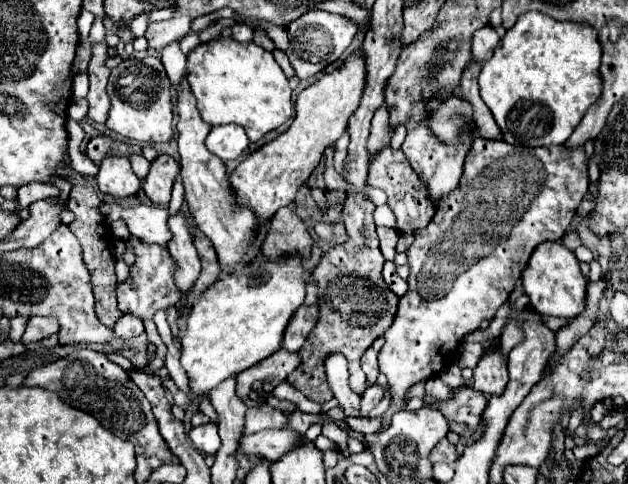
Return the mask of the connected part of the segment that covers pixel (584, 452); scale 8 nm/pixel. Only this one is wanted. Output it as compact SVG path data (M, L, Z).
M598 442L595 444L587 444L583 446L575 446L573 448L573 454L579 460L587 460L590 457L596 455L596 452L600 449L602 442Z

